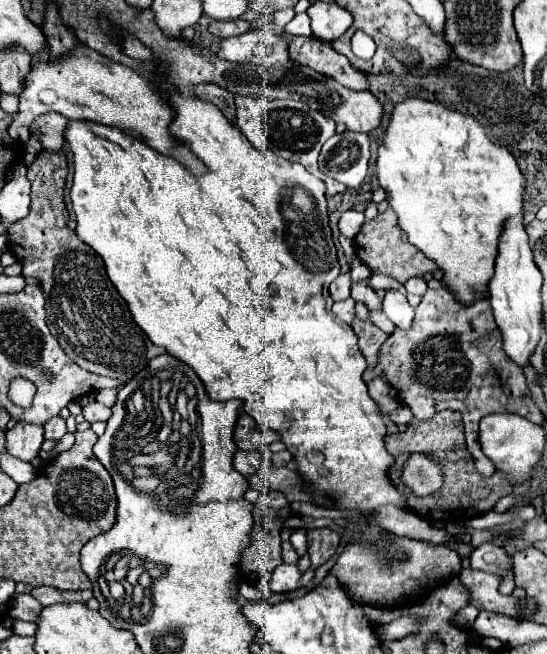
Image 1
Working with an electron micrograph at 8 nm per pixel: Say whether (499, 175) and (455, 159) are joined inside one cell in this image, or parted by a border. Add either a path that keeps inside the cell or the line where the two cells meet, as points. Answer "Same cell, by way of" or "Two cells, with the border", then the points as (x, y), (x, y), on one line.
Same cell, by way of (478, 163)

